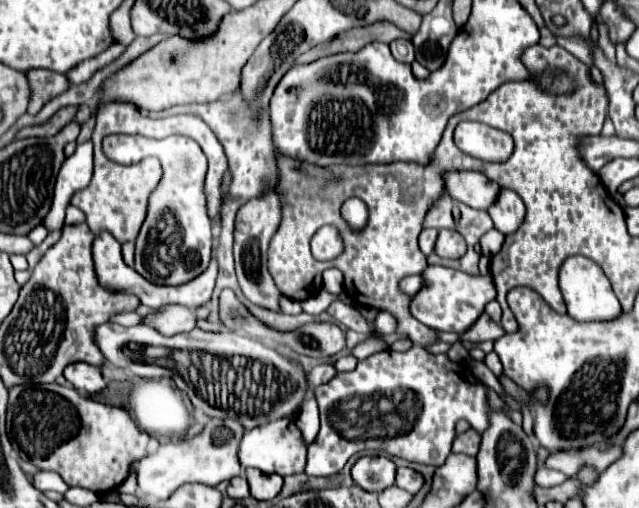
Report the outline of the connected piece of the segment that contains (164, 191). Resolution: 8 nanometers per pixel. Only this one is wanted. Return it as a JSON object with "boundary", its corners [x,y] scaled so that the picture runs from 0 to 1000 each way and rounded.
{"boundary":[[[177,264],[160,281],[161,299],[177,319],[202,323],[243,307],[252,315],[255,350],[239,390],[233,390],[233,417],[227,449],[221,449],[211,480],[211,531],[249,563],[283,563],[324,531],[333,484],[330,433],[321,409],[318,358],[324,339],[324,311],[305,276],[293,268],[264,268],[255,276],[236,276],[221,268]]]}

